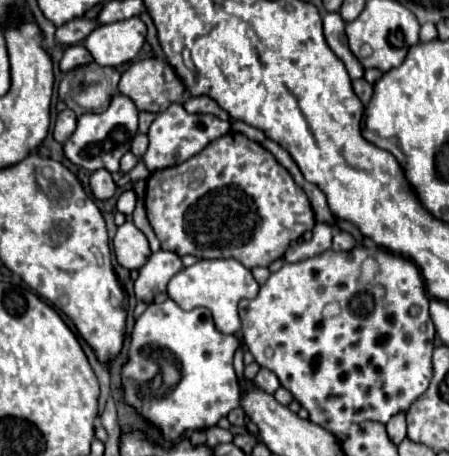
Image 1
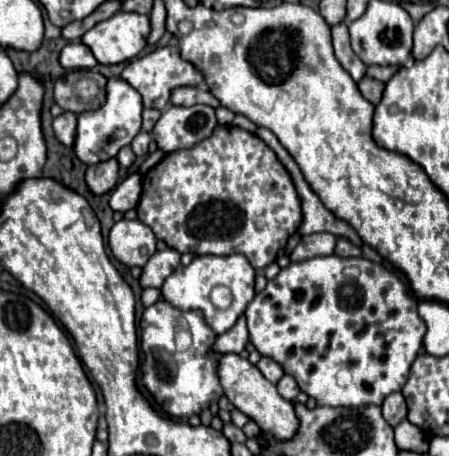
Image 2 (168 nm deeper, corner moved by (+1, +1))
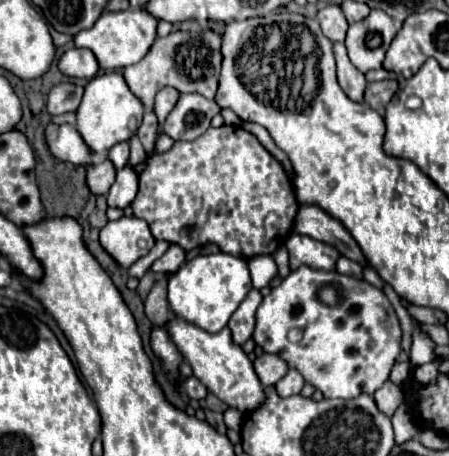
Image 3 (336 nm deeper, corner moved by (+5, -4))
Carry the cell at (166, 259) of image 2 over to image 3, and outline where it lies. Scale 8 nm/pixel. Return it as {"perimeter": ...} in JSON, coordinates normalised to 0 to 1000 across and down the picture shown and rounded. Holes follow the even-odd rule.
{"perimeter":[[[383,535],[370,548],[370,557],[339,579],[339,592],[343,596],[361,596],[361,601],[374,601],[374,596],[392,596],[410,575],[414,575],[414,548],[401,544],[396,535]]]}

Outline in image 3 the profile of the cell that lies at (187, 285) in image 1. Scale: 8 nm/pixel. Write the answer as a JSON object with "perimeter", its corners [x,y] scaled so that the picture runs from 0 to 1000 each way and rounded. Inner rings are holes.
{"perimeter":[[[503,553],[450,557],[405,579],[401,592],[383,605],[374,623],[374,662],[379,662],[379,680],[392,693],[463,728],[490,728],[508,711],[512,693],[535,671],[535,662],[548,654],[557,632],[561,632],[561,614],[557,614],[552,575],[543,566],[526,566]]]}

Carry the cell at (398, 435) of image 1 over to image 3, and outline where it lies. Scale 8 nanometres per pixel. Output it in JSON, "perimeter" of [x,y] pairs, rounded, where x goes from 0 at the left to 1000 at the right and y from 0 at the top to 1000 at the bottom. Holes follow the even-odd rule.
{"perimeter":[[[860,833],[833,864],[833,882],[837,890],[860,908],[860,912],[873,912],[878,899],[900,882],[900,855],[882,842],[873,842],[869,833]]]}

